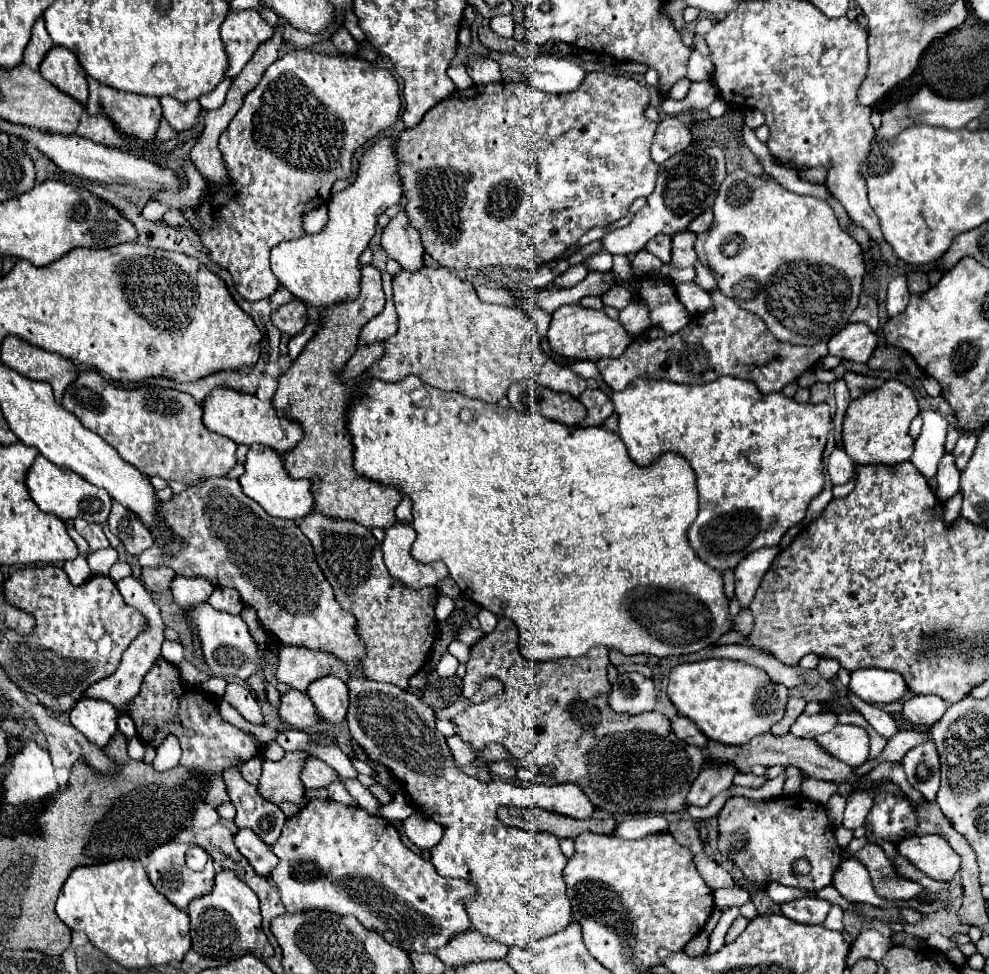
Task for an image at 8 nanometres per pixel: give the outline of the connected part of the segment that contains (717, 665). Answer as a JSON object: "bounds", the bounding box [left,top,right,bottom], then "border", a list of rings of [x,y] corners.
{"bounds":[666,658,788,746],"border":[[[726,658],[674,666],[670,670],[666,694],[680,716],[692,720],[710,740],[726,746],[738,746],[750,742],[758,734],[770,732],[784,716],[788,700],[788,688],[772,682],[762,668]]]}

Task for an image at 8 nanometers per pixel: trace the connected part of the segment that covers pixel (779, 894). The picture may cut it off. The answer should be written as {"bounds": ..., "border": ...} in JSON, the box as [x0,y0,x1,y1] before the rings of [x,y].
{"bounds":[767,882,816,904],"border":[[[773,882],[768,886],[767,894],[777,904],[788,902],[796,898],[816,896],[814,892],[808,892],[808,890],[804,891],[794,887],[782,886],[776,882]]]}

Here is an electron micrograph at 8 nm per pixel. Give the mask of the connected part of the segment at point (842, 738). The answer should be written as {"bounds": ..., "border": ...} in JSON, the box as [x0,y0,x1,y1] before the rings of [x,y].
{"bounds":[814,724,868,766],"border":[[[840,724],[836,730],[832,730],[832,734],[822,734],[814,742],[832,758],[848,766],[860,766],[868,758],[868,734],[858,726]]]}

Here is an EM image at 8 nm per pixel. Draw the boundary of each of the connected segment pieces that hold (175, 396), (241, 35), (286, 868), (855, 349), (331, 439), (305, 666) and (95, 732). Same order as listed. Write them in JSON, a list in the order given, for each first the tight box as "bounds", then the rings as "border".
[{"bounds":[62,370,238,486],"border":[[[82,370],[80,378],[66,390],[62,406],[72,410],[72,414],[76,414],[76,418],[88,426],[88,430],[104,438],[124,460],[136,464],[136,468],[148,476],[160,476],[168,482],[184,482],[186,486],[202,486],[208,478],[228,476],[228,472],[236,466],[238,444],[230,438],[222,438],[220,434],[210,432],[202,422],[202,404],[186,392],[162,386],[138,386],[124,390],[112,384],[104,384],[104,378],[96,370]]]},{"bounds":[220,10,272,78],"border":[[[230,10],[220,28],[228,50],[228,76],[236,78],[244,64],[252,58],[256,46],[272,36],[272,26],[258,10]]]},{"bounds":[270,800,478,954],"border":[[[312,800],[312,802],[308,802],[308,806],[304,806],[304,810],[300,810],[298,814],[294,814],[292,818],[286,820],[286,824],[282,828],[282,834],[280,834],[278,842],[272,846],[272,850],[280,858],[280,864],[272,870],[270,878],[280,888],[282,904],[284,904],[286,912],[290,912],[290,914],[302,912],[302,910],[314,910],[314,908],[328,910],[328,912],[334,912],[334,914],[352,914],[352,916],[356,916],[362,922],[364,928],[382,934],[382,938],[388,944],[396,944],[404,952],[422,952],[422,954],[434,954],[438,948],[446,946],[454,936],[464,934],[468,930],[474,930],[474,926],[470,922],[470,916],[466,912],[466,900],[478,896],[478,890],[476,890],[474,882],[468,880],[468,878],[456,880],[456,878],[444,878],[444,876],[440,876],[430,860],[424,860],[420,854],[414,854],[410,848],[406,848],[402,844],[398,830],[386,818],[382,818],[382,816],[370,816],[368,812],[364,812],[358,806],[344,806],[344,804],[338,804],[334,800]]]},{"bounds":[828,324,876,364],"border":[[[848,324],[828,342],[828,352],[842,360],[864,364],[876,348],[876,334],[866,324]]]},{"bounds":[272,264,402,528],"border":[[[372,264],[362,266],[360,272],[362,278],[358,298],[352,302],[338,302],[322,312],[316,334],[292,362],[290,370],[278,378],[280,386],[272,398],[272,404],[276,412],[302,424],[304,438],[294,450],[286,452],[284,464],[292,478],[320,480],[320,494],[318,484],[314,482],[312,486],[312,494],[316,498],[314,510],[334,518],[356,520],[366,528],[388,528],[396,522],[394,510],[402,496],[396,486],[384,486],[354,470],[354,446],[346,428],[346,414],[360,392],[354,384],[340,380],[342,368],[352,358],[352,350],[356,350],[362,326],[384,310],[380,272]]]},{"bounds":[276,646,350,692],"border":[[[282,646],[278,658],[276,678],[300,692],[306,692],[310,682],[328,674],[334,674],[344,682],[350,680],[348,664],[330,652],[308,650],[304,646]]]},{"bounds":[70,700,120,746],"border":[[[80,700],[70,710],[70,722],[96,746],[106,746],[118,730],[120,712],[104,700]]]}]

